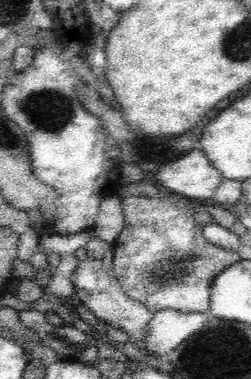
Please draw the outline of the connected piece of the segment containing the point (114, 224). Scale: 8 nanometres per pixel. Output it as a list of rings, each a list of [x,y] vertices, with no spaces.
[[[120,194],[104,198],[101,201],[95,224],[91,227],[92,232],[101,240],[113,243],[123,226],[124,216]]]

